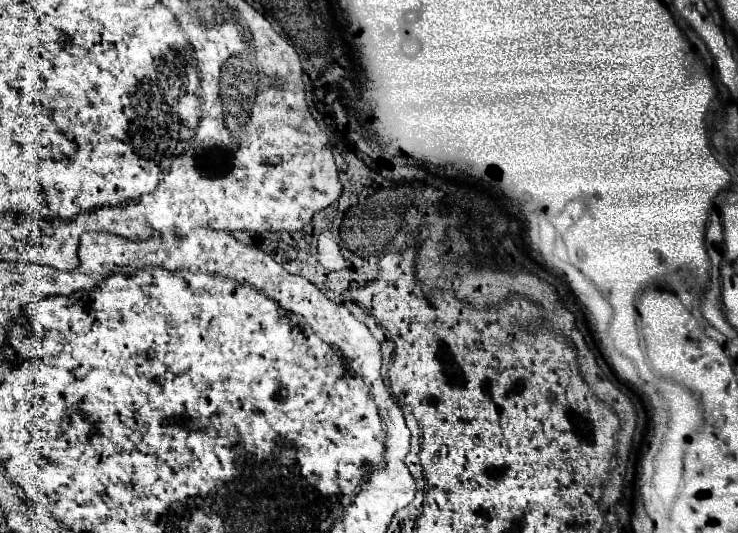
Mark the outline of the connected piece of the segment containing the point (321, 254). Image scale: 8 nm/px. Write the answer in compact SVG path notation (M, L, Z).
M324 231L318 237L318 261L326 269L344 269L344 265L346 265L344 257L340 253L340 245L332 237L330 231Z

